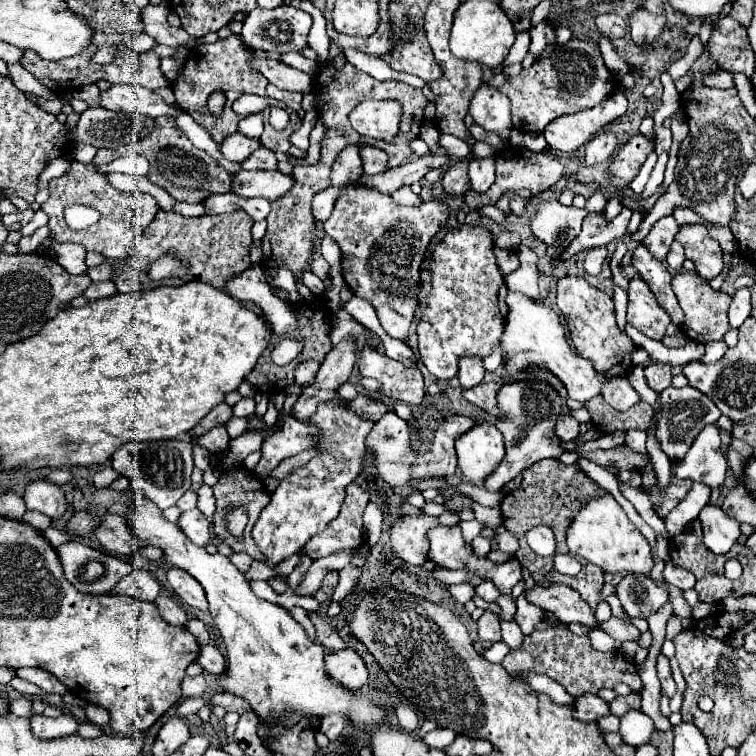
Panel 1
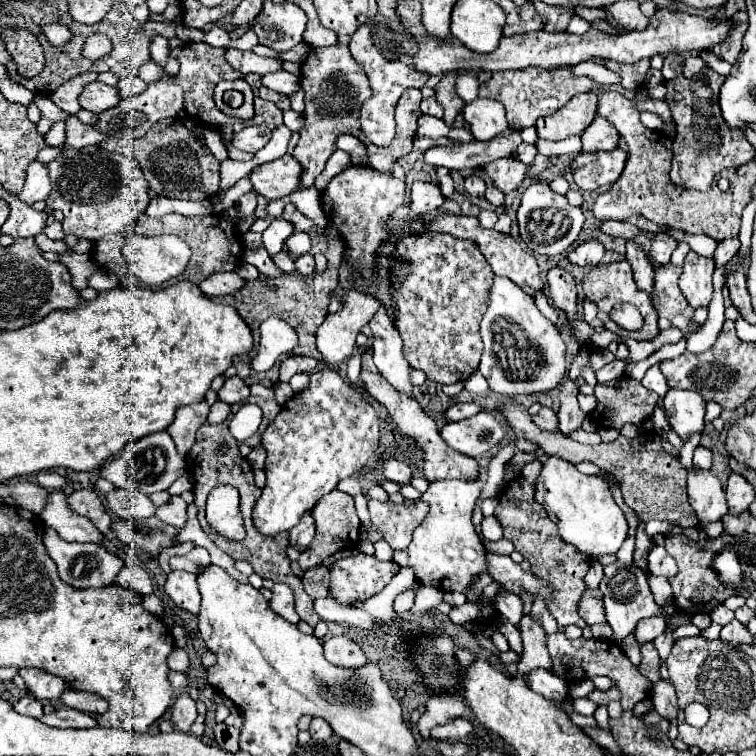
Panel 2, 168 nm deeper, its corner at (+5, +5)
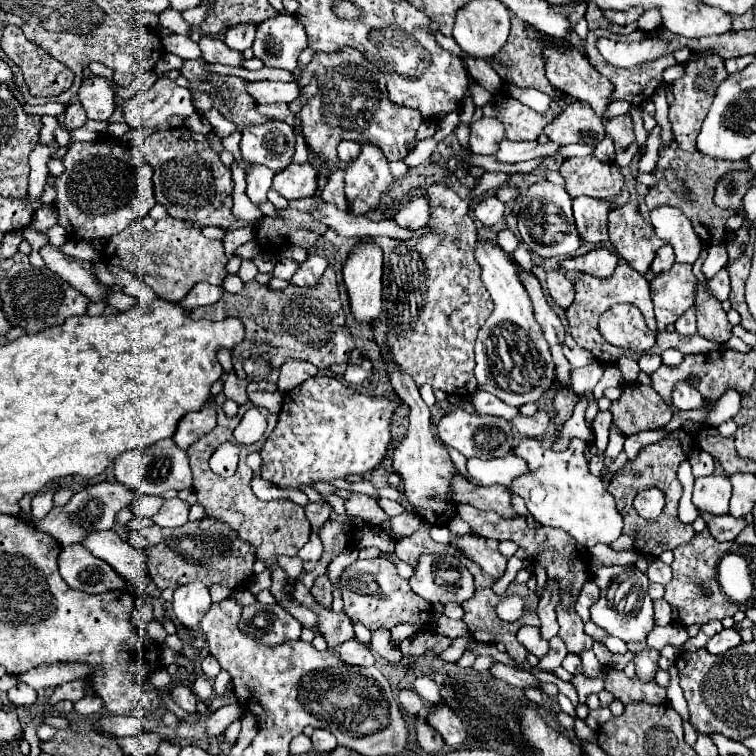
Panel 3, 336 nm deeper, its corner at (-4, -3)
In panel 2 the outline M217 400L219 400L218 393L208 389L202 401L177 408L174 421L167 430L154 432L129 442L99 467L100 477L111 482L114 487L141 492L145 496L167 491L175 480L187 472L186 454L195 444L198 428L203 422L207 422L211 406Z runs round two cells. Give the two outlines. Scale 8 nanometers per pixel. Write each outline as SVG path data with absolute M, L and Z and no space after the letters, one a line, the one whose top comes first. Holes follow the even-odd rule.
M208 389L202 401L177 408L174 421L168 426L168 435L172 437L178 454L186 457L195 444L198 428L207 422L211 406L219 400L218 393Z
M167 430L154 432L148 436L129 442L115 456L99 467L99 475L114 487L141 492L145 496L167 491L175 480L187 472L185 457L178 454L174 441Z

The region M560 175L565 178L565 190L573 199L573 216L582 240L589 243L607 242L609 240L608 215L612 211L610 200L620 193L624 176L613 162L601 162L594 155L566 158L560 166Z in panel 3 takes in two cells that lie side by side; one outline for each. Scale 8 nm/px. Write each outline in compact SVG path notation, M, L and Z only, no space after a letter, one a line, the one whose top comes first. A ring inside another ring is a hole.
M594 155L583 157L566 158L560 166L560 175L565 178L565 190L572 199L579 196L587 196L590 198L598 198L600 200L611 200L620 193L624 184L624 176L620 172L620 168L613 162L601 162Z
M587 196L573 199L575 225L584 242L600 243L609 240L608 215L613 209L610 203L608 199Z

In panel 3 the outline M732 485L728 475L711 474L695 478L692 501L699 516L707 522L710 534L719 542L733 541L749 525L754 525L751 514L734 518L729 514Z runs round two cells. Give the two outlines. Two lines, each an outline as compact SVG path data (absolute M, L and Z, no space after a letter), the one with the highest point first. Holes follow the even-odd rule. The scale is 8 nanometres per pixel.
M711 474L695 478L692 501L698 513L714 516L729 514L732 485L728 475Z
M699 513L701 518L707 522L707 529L710 534L719 542L733 541L738 538L740 532L749 525L754 525L754 518L751 514L734 518L731 514L714 516L706 513Z

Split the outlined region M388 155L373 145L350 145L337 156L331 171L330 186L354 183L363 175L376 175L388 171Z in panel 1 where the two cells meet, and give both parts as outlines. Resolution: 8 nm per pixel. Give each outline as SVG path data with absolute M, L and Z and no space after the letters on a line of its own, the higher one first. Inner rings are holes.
M360 144L345 147L337 156L331 171L330 186L343 186L354 183L364 175L359 150Z
M365 145L360 148L359 153L364 175L376 175L390 169L388 167L388 155L383 149L373 145Z

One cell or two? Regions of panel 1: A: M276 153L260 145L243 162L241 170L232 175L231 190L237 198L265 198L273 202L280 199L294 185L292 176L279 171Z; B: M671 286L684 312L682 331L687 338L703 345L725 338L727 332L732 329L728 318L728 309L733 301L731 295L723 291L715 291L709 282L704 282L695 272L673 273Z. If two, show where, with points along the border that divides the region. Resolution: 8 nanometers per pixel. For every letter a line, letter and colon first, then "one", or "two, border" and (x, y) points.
A: two, border (241, 168), (260, 169), (278, 171)
B: one

